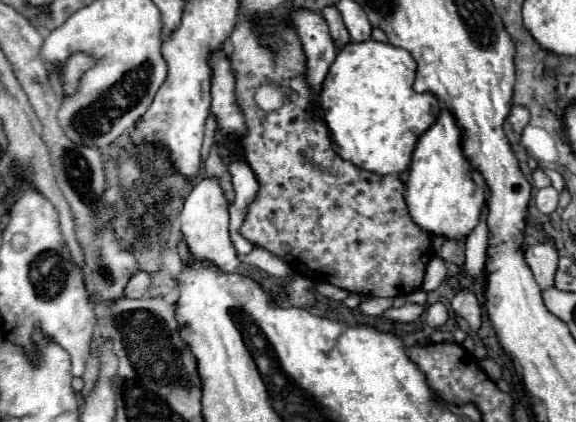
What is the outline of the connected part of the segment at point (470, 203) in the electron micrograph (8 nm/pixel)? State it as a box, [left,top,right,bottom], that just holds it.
[405,109,487,239]

